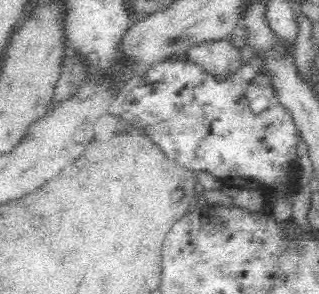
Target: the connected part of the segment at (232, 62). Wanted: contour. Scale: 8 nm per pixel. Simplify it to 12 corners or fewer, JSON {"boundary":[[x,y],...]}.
{"boundary":[[224,38],[189,45],[183,59],[221,79],[243,64]]}

